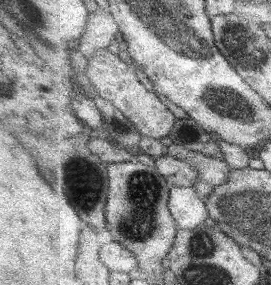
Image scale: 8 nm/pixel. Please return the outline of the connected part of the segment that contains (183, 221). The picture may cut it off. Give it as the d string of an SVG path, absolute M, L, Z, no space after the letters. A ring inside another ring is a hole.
M195 187L169 188L169 211L177 220L179 228L197 229L203 226L205 219L210 217L207 205L195 191Z

